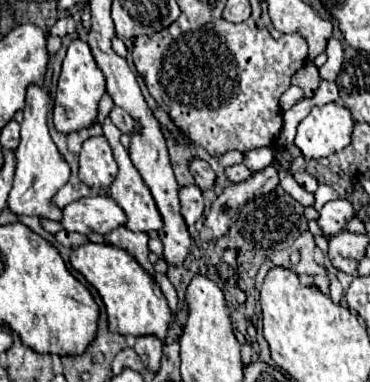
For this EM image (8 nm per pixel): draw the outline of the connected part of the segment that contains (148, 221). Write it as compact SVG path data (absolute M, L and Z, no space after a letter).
M109 117L101 123L101 127L103 127L103 135L107 137L107 141L109 141L111 149L113 149L113 155L115 155L115 161L117 161L117 167L119 167L115 181L113 181L113 185L109 187L109 195L111 195L111 199L117 201L117 205L125 211L125 217L127 217L125 227L131 229L131 231L143 231L143 233L147 233L147 231L159 231L159 229L163 227L161 215L159 215L157 205L155 205L155 201L153 201L153 197L151 197L151 193L149 193L149 187L143 183L139 171L133 167L127 149L119 143L121 131L111 123Z

